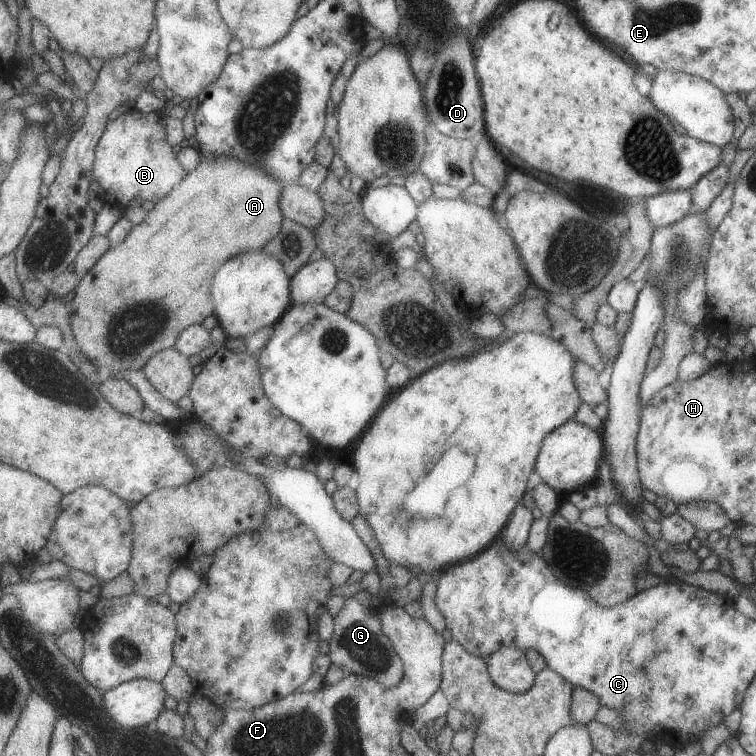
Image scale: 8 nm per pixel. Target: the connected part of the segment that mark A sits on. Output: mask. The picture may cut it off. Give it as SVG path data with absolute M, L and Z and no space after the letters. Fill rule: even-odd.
M225 155L202 156L201 164L180 186L156 203L147 218L82 277L69 304L76 346L97 366L109 368L115 376L125 369L143 369L154 354L175 347L185 329L215 315L212 288L217 270L231 256L260 251L281 232L286 219L280 205L284 186L265 169L245 161Z

